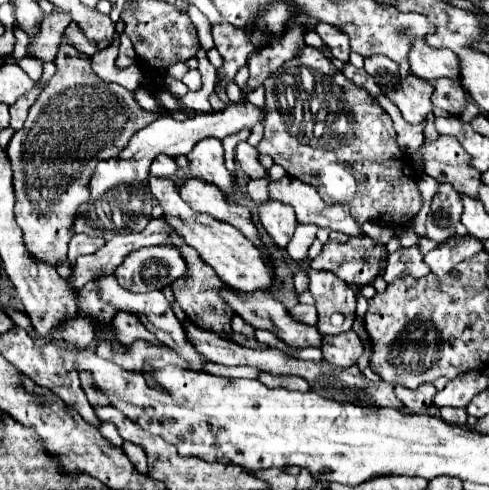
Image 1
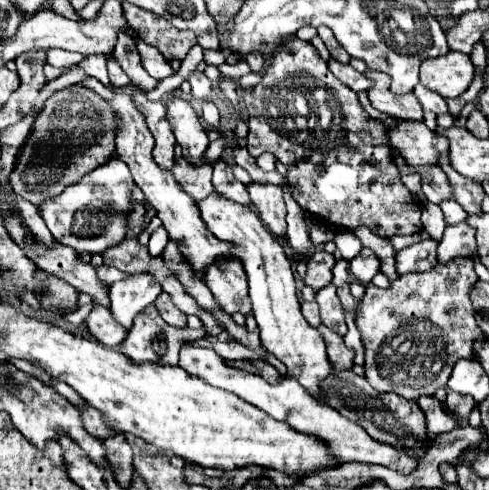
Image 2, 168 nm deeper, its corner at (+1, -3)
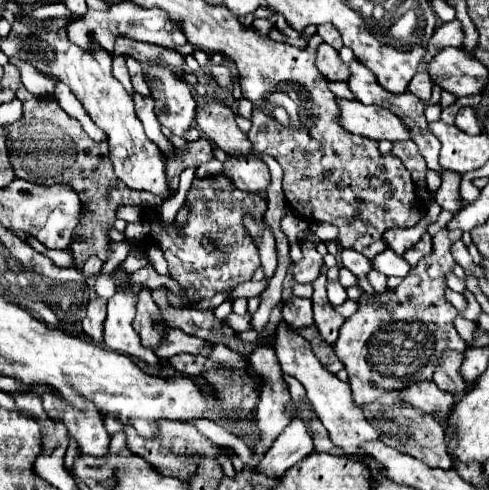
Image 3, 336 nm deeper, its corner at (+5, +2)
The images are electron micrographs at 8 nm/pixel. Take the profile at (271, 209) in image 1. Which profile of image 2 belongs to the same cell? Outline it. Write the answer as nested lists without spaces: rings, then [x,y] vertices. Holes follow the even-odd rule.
[[[251,183],[247,191],[251,197],[251,203],[255,205],[261,221],[267,223],[269,231],[277,237],[285,237],[287,209],[283,201],[283,191],[275,185],[259,185],[259,183]]]

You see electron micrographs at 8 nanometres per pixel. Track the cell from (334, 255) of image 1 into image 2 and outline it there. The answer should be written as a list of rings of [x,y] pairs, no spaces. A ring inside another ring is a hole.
[[[313,251],[307,261],[307,277],[305,285],[313,287],[315,291],[329,285],[333,279],[333,265],[335,257],[327,251]]]

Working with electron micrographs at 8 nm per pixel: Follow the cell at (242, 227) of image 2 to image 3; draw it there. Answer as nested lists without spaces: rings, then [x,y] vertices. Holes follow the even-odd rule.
[[[285,322],[277,328],[275,354],[277,354],[277,358],[279,358],[279,364],[281,364],[283,374],[297,378],[297,380],[303,384],[303,388],[307,390],[307,398],[309,398],[313,410],[317,412],[319,420],[321,420],[323,426],[327,428],[331,442],[333,442],[337,448],[341,448],[345,456],[365,458],[367,454],[365,454],[365,450],[363,450],[361,446],[363,446],[365,442],[379,440],[381,434],[379,434],[379,430],[375,430],[375,428],[367,422],[367,418],[363,416],[363,408],[359,408],[359,406],[353,404],[349,384],[341,382],[337,376],[333,376],[333,374],[329,374],[327,370],[323,370],[321,362],[313,356],[311,346],[307,344],[307,340],[301,338],[299,334],[293,334]]]

